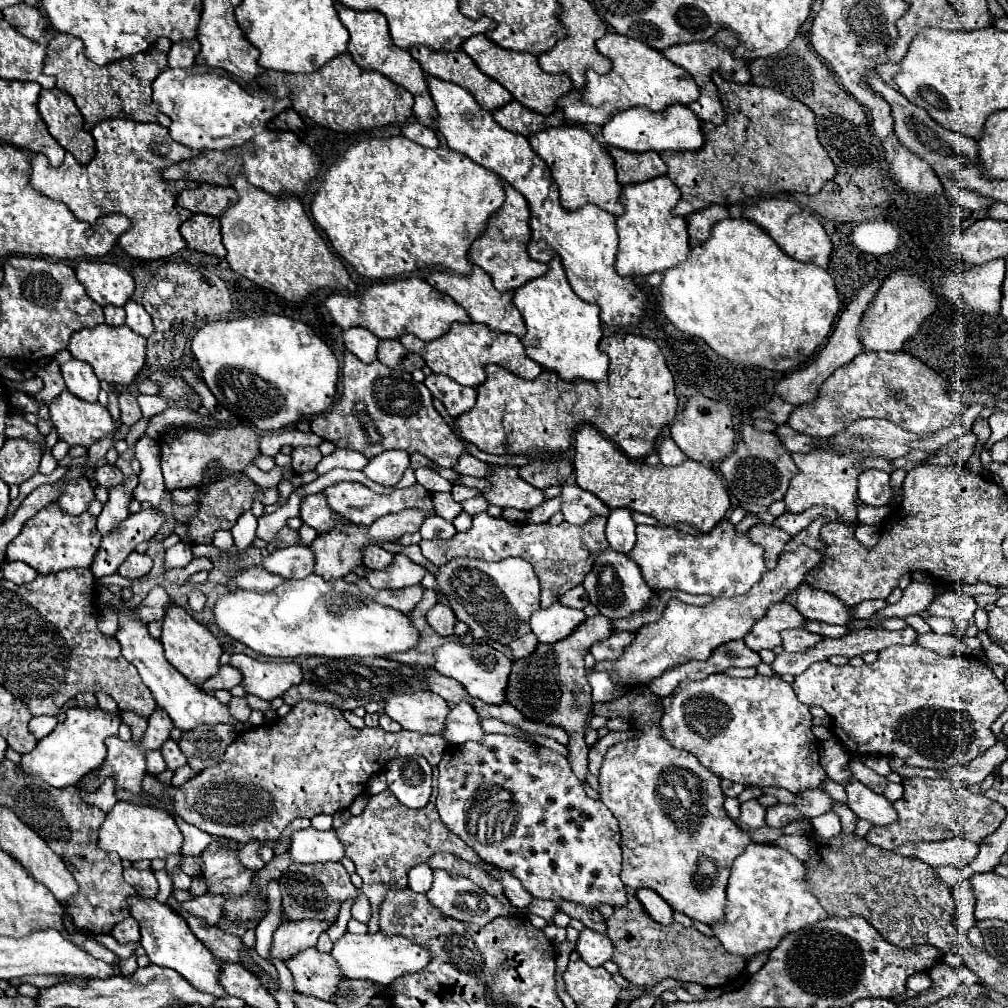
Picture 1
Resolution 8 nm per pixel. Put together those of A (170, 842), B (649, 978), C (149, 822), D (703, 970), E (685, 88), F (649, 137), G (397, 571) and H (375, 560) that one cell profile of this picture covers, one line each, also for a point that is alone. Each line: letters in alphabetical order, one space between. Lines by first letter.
A C
B D
E
F
G
H

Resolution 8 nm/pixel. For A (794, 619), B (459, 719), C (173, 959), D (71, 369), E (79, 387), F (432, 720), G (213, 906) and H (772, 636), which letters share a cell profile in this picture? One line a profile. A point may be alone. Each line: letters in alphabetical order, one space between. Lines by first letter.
A H
B
C
D E
F
G

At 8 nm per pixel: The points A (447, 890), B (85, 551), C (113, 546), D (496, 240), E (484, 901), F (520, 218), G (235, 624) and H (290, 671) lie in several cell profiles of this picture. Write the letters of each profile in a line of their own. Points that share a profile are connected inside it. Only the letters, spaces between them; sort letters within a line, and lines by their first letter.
A E
B
C
D F
G
H

